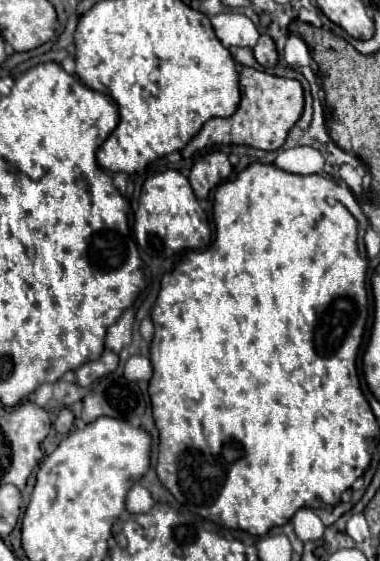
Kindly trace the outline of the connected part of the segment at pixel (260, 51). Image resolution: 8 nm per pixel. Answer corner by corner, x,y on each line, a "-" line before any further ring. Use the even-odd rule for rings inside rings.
262,34
258,38
258,44
252,48
254,50
254,56
256,60
264,66
264,68
272,68
276,62
278,62
278,52
276,52
276,44
270,36

